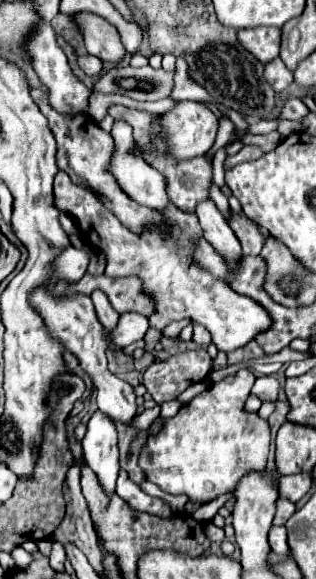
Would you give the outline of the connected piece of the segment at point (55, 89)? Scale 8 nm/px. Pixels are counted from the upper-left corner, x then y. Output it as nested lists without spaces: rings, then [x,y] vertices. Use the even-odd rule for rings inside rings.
[[[44,23],[44,27],[40,27],[40,31],[36,31],[36,39],[32,39],[32,67],[38,73],[40,81],[46,85],[48,89],[48,103],[54,111],[58,111],[60,115],[88,115],[88,105],[90,105],[90,95],[92,91],[72,73],[66,53],[62,51],[62,47],[56,41],[56,33],[52,29],[52,25]]]

